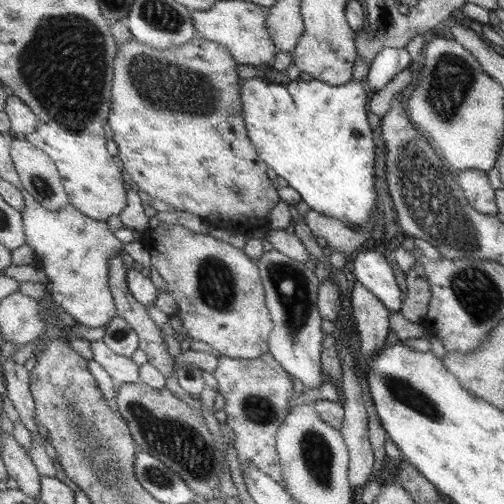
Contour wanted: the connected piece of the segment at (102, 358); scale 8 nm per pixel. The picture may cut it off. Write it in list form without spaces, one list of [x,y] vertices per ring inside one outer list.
[[[103,340],[92,341],[93,359],[108,372],[117,384],[139,382],[139,367],[127,356],[112,352]]]

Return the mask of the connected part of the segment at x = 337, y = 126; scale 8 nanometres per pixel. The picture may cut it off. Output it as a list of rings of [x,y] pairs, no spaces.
[[[387,48],[382,49],[381,52],[374,58],[372,65],[370,65],[369,73],[361,81],[353,80],[347,82],[342,86],[332,86],[329,83],[322,82],[316,78],[310,81],[304,81],[303,79],[296,80],[282,80],[280,82],[270,81],[260,76],[247,78],[243,80],[243,88],[240,89],[240,94],[243,96],[242,111],[244,112],[244,118],[246,119],[247,132],[252,142],[259,148],[260,158],[264,159],[264,162],[268,163],[268,166],[278,174],[282,176],[284,180],[287,180],[290,188],[298,193],[301,200],[303,200],[312,210],[328,217],[334,217],[343,223],[353,223],[354,226],[360,226],[362,222],[368,220],[368,216],[372,214],[372,210],[376,208],[376,190],[374,190],[374,140],[372,140],[372,129],[370,128],[370,122],[368,122],[368,110],[366,106],[369,105],[370,90],[379,91],[385,88],[386,84],[404,69],[409,67],[413,63],[408,50]]]

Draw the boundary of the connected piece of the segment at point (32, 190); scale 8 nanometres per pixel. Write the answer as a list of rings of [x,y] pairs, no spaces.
[[[15,134],[12,136],[11,157],[22,188],[36,202],[48,210],[60,210],[69,204],[57,166],[43,150]]]

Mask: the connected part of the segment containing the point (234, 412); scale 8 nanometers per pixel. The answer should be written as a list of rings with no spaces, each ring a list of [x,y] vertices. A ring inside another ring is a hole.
[[[268,352],[255,359],[220,355],[213,375],[218,382],[217,391],[226,401],[224,410],[228,418],[225,424],[235,432],[233,445],[242,475],[247,468],[258,468],[262,474],[270,476],[286,488],[279,460],[278,433],[291,412],[289,402],[296,395],[291,374]]]

